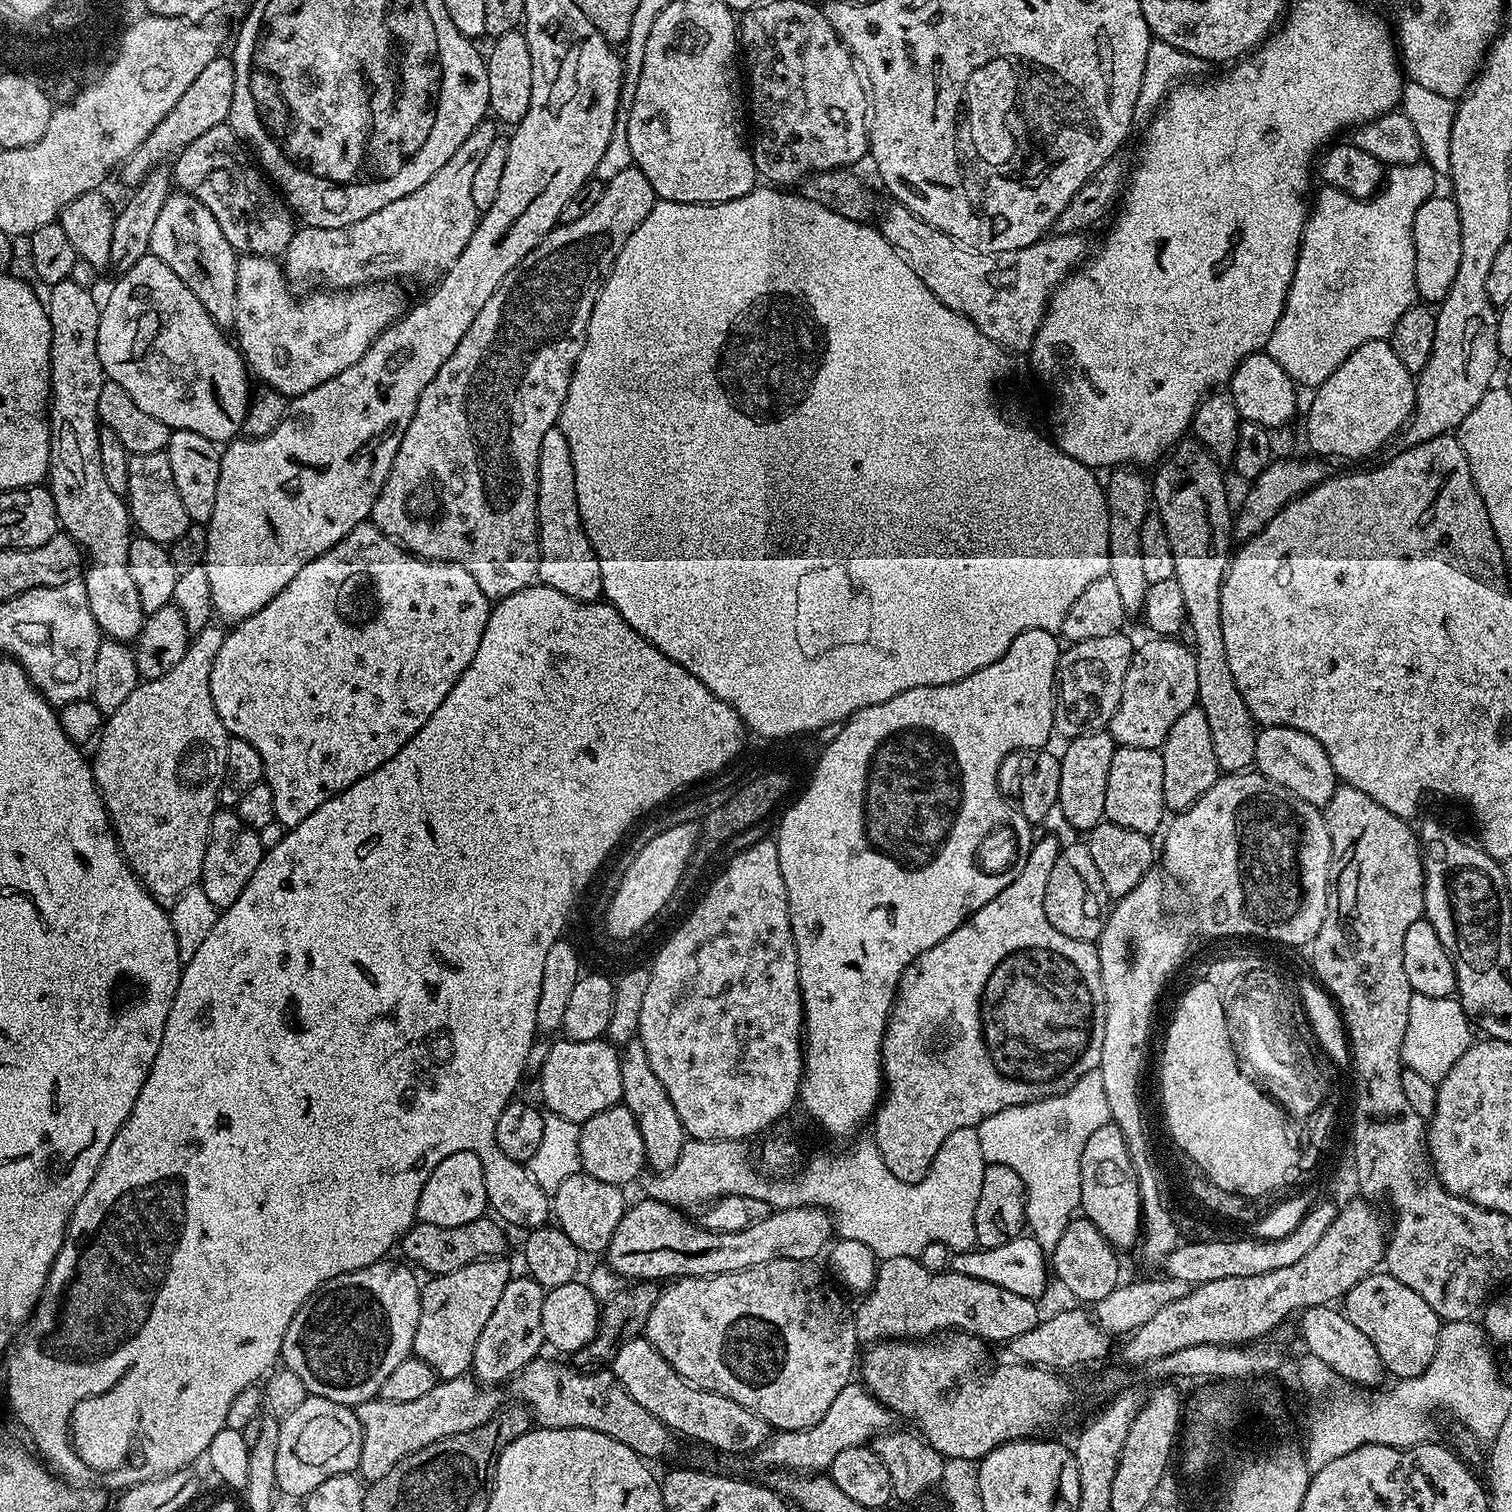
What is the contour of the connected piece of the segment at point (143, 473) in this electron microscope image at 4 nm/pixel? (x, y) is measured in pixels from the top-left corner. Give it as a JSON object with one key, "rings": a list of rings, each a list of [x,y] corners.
{"rings":[[[167,451],[154,454],[129,455],[130,482],[126,503],[128,514],[135,531],[154,542],[171,546],[182,534],[186,534],[190,523],[178,486],[174,486],[174,474],[170,471],[170,458]]]}

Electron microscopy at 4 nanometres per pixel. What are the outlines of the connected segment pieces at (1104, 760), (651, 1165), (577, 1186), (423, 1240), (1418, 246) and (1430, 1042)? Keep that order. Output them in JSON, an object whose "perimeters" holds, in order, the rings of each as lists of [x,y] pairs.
{"perimeters":[[[[1107,730],[1091,732],[1085,736],[1073,736],[1065,744],[1068,745],[1065,746],[1064,752],[1059,753],[1058,807],[1062,814],[1066,814],[1066,822],[1070,822],[1070,826],[1074,826],[1077,833],[1087,834],[1105,819],[1106,778],[1110,778],[1110,762],[1118,745]]],[[[639,1038],[623,1045],[620,1052],[620,1073],[620,1099],[634,1114],[638,1130],[642,1130],[642,1146],[647,1167],[655,1173],[670,1170],[670,1166],[678,1162],[678,1154],[682,1154],[686,1133],[678,1118],[678,1110],[674,1110],[674,1102],[670,1102],[670,1094],[666,1094],[666,1086],[658,1082],[658,1074],[654,1074],[650,1058],[646,1058],[646,1046],[642,1046]]],[[[583,1170],[574,1173],[558,1186],[556,1192],[551,1193],[550,1212],[555,1227],[563,1230],[581,1254],[607,1253],[610,1238],[614,1238],[614,1230],[618,1230],[618,1222],[622,1222],[626,1211],[624,1192],[621,1185],[602,1182]]],[[[482,1215],[474,1222],[466,1222],[466,1226],[430,1226],[417,1222],[404,1233],[399,1251],[404,1251],[403,1259],[409,1265],[425,1268],[432,1276],[450,1274],[475,1260],[503,1257],[508,1240],[499,1228],[501,1225],[495,1219],[488,1219],[487,1215]]],[[[1434,194],[1414,214],[1414,258],[1416,259],[1416,290],[1421,301],[1439,305],[1450,294],[1450,286],[1458,274],[1458,262],[1462,262],[1462,226],[1458,222],[1458,206],[1451,195]]],[[[1413,995],[1410,1002],[1410,1022],[1406,1026],[1406,1038],[1402,1038],[1402,1063],[1404,1067],[1414,1070],[1414,1074],[1422,1074],[1422,1078],[1439,1081],[1450,1074],[1450,1066],[1466,1054],[1468,1047],[1474,1042],[1473,1025],[1464,1013],[1459,999],[1426,998]]]]}

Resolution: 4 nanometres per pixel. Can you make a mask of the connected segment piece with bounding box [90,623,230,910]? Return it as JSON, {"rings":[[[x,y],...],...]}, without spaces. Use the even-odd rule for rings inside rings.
{"rings":[[[210,623],[195,633],[182,662],[162,678],[137,684],[126,702],[103,721],[95,741],[96,757],[93,755],[90,760],[124,859],[144,889],[169,910],[180,895],[200,879],[210,822],[218,810],[220,785],[224,782],[226,746],[230,737],[222,726],[222,718],[218,718],[214,710],[214,698],[210,694],[210,670],[214,670],[214,658],[225,637],[216,627],[215,623]]]}

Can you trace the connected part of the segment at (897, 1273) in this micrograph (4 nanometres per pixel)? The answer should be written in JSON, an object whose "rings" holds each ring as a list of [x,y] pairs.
{"rings":[[[899,1256],[879,1261],[872,1289],[861,1299],[864,1301],[854,1308],[856,1339],[861,1345],[871,1346],[889,1338],[932,1338],[949,1330],[967,1332],[969,1336],[979,1336],[985,1342],[1007,1342],[1026,1334],[1026,1330],[1034,1330],[1034,1326],[1042,1319],[1042,1312],[1036,1309],[1038,1304],[1035,1300],[1014,1294],[1013,1291],[996,1286],[993,1282],[967,1277],[966,1274],[951,1270],[931,1272],[926,1265],[919,1264],[920,1262],[914,1256]]]}

